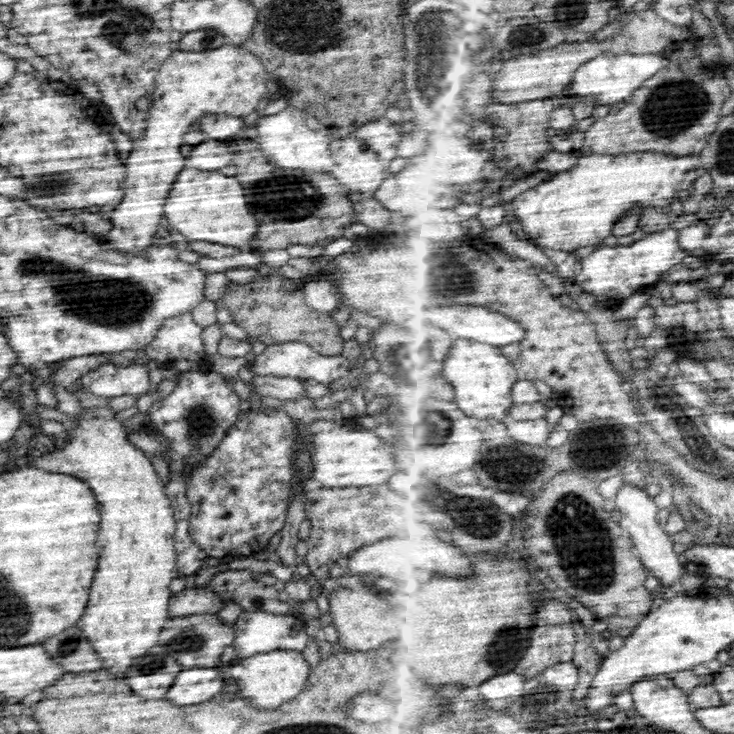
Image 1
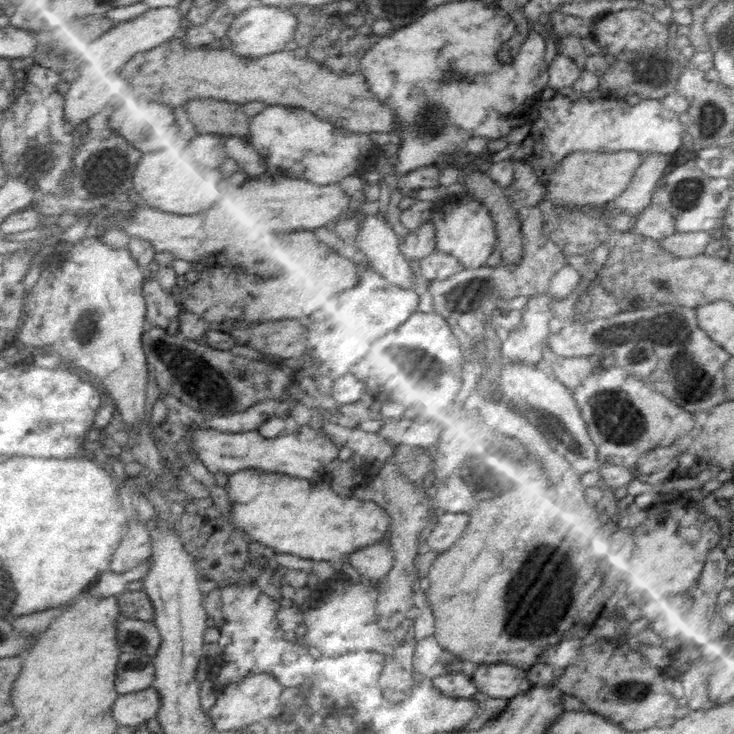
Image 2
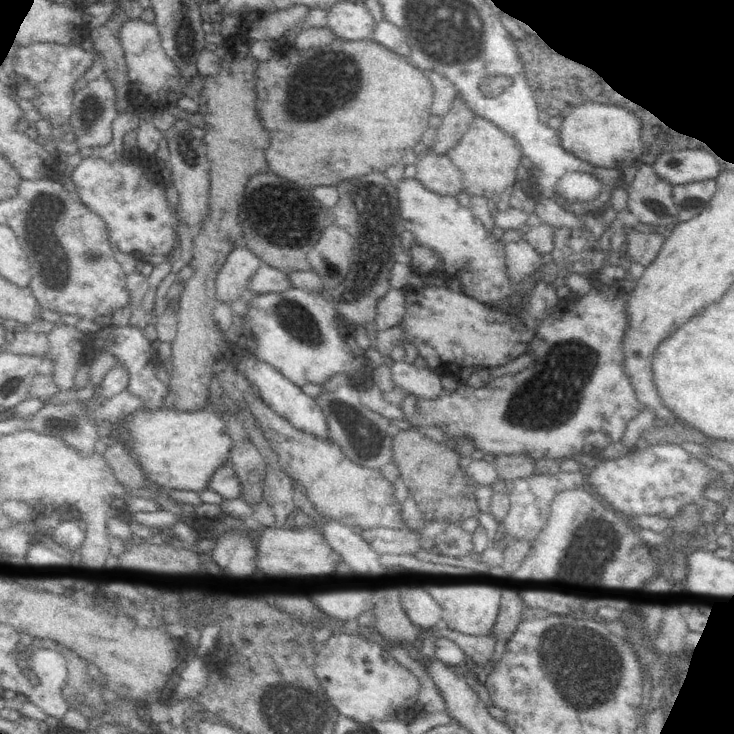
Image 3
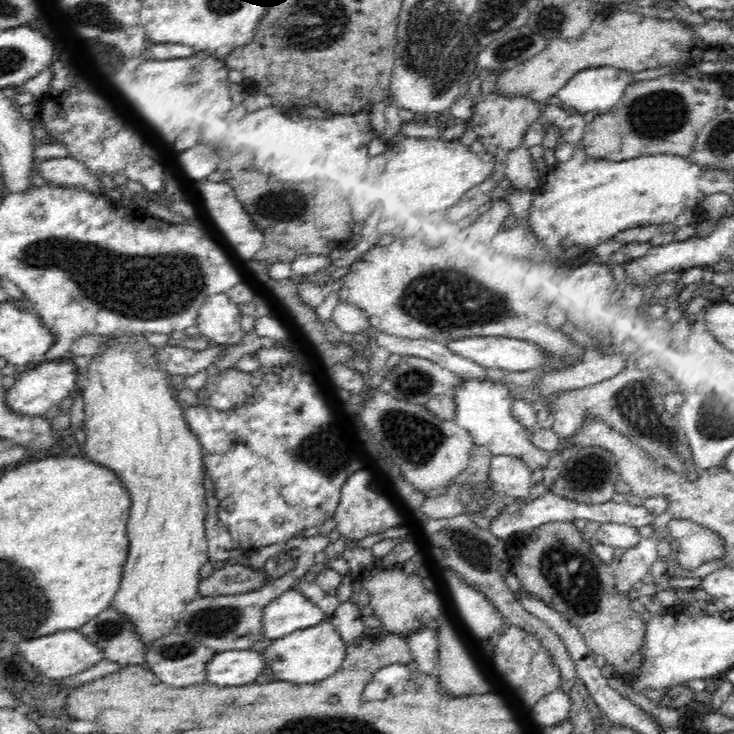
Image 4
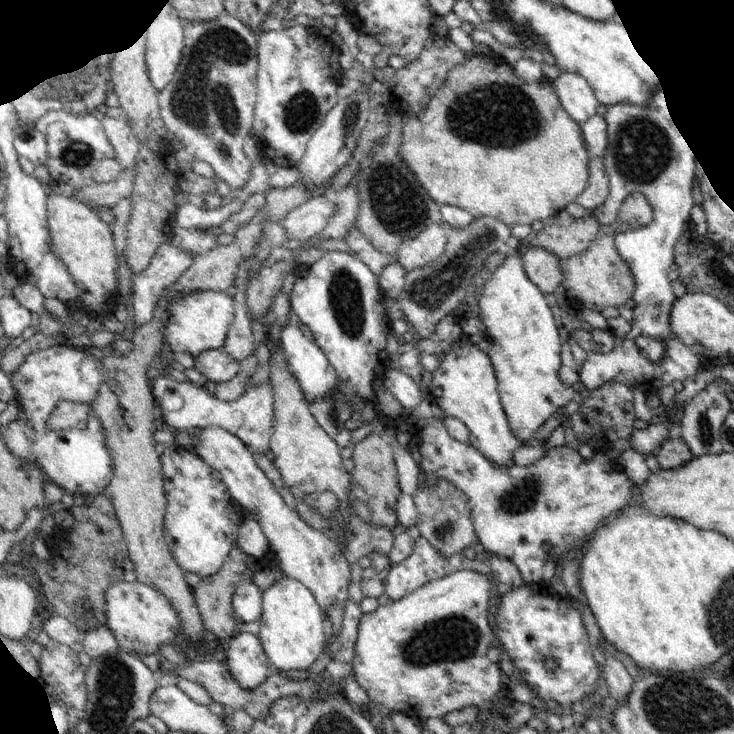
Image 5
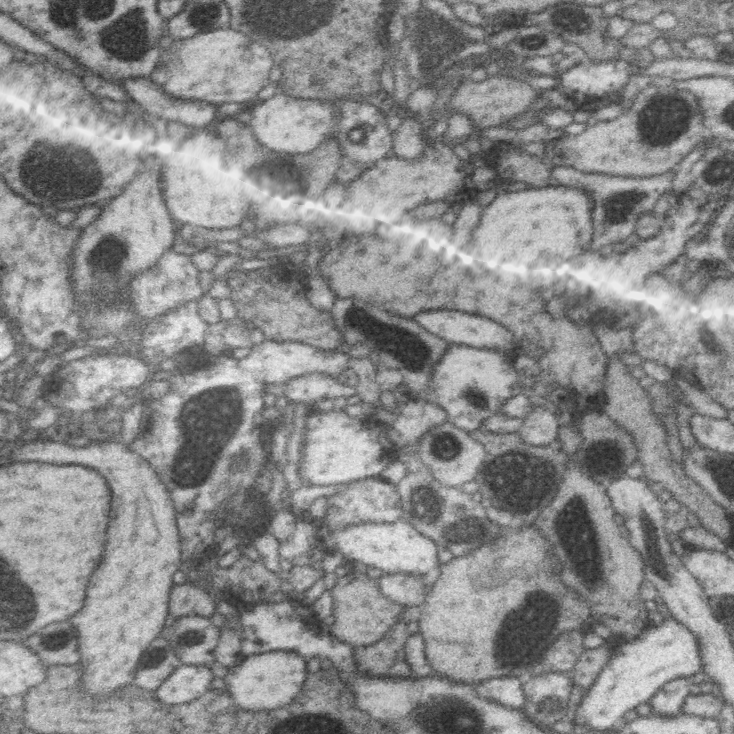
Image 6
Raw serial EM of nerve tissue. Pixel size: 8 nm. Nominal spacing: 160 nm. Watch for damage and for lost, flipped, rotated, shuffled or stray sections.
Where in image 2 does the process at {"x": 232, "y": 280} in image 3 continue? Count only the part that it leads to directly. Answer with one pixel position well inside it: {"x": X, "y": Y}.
{"x": 525, "y": 346}

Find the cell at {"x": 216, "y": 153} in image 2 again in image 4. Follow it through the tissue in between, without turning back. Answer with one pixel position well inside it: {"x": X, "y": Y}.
{"x": 197, "y": 164}

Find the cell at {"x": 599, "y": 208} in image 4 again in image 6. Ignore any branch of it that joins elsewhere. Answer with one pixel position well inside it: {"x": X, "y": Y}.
{"x": 536, "y": 223}

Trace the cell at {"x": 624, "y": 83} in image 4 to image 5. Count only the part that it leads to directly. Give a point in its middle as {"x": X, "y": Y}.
{"x": 15, "y": 319}

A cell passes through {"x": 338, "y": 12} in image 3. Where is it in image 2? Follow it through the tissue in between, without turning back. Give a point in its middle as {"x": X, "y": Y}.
{"x": 500, "y": 682}

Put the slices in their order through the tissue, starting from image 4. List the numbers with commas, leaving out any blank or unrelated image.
4, 1, 6, 3, 5, 2

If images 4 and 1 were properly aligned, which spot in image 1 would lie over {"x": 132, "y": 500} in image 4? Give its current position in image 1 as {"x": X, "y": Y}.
{"x": 106, "y": 518}

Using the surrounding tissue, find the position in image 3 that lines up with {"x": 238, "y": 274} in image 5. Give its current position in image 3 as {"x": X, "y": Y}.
{"x": 207, "y": 389}

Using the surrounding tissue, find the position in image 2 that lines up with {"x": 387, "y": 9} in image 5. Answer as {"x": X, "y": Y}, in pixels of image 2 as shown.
{"x": 669, "y": 544}

